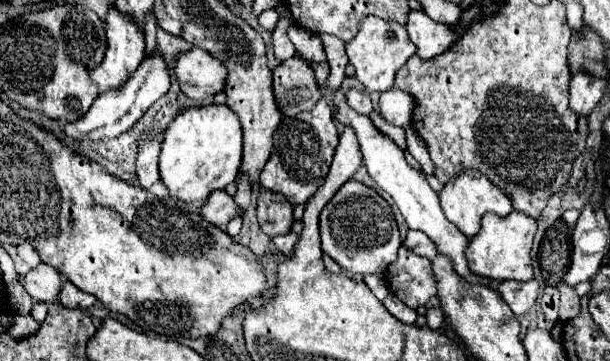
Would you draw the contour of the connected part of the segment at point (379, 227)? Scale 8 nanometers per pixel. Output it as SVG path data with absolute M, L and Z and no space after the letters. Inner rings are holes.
M348 180L320 212L320 238L324 254L354 276L384 272L396 260L400 248L392 208L376 190L356 180Z

